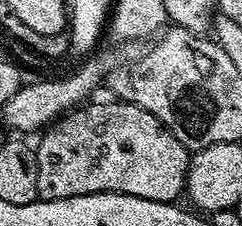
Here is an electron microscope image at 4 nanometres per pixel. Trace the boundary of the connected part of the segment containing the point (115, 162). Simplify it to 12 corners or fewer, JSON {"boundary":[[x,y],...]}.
{"boundary":[[134,104],[40,133],[39,197],[174,203],[190,149]]}

